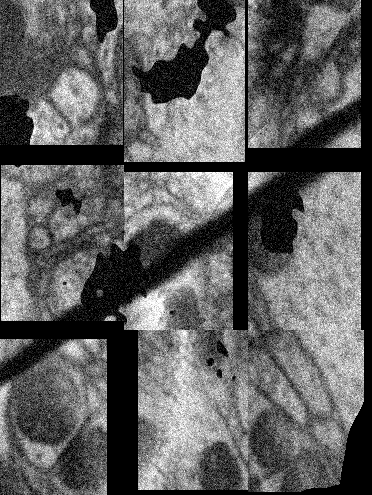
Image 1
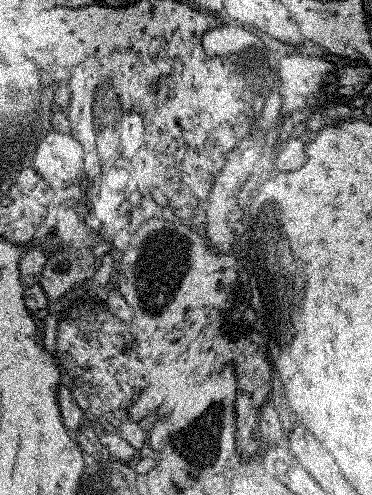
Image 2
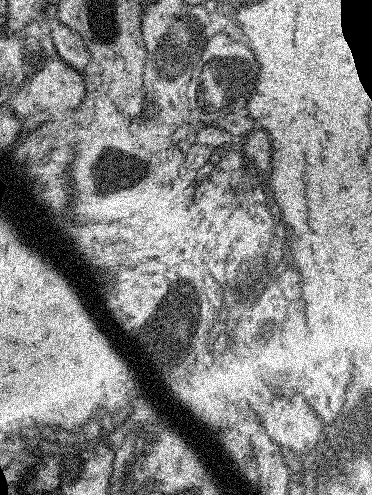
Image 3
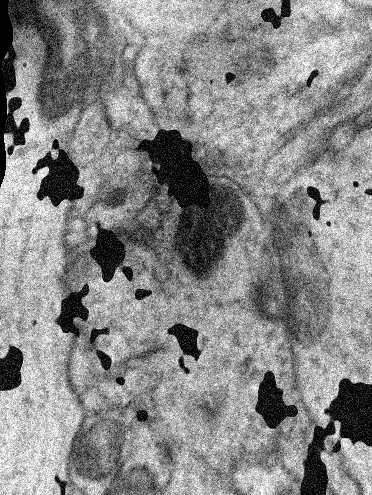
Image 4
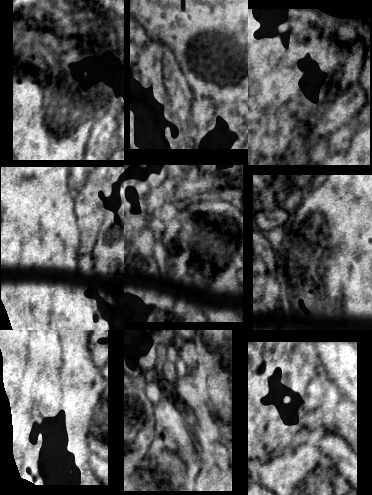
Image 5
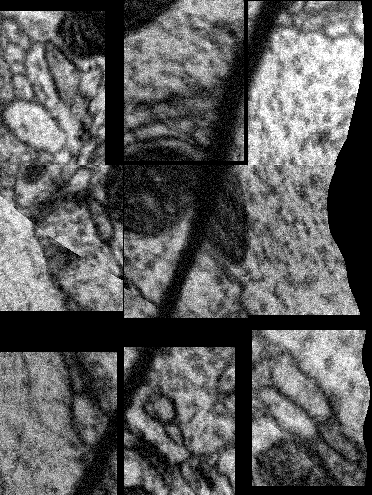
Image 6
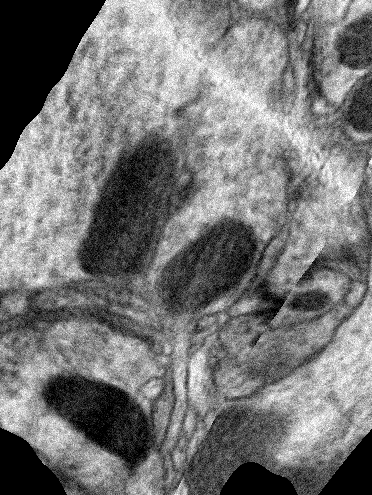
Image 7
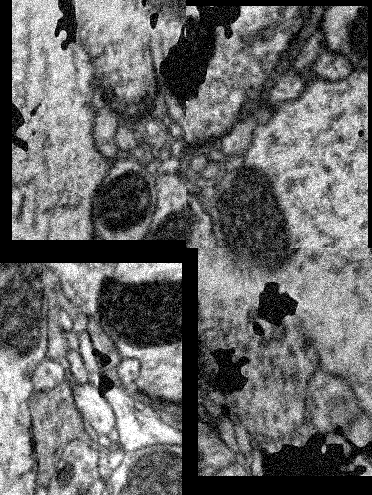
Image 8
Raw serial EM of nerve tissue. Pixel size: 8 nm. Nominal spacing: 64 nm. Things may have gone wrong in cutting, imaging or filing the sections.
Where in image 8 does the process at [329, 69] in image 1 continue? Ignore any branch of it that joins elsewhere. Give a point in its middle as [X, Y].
[288, 87]

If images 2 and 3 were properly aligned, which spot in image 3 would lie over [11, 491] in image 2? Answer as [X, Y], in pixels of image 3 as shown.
[337, 68]

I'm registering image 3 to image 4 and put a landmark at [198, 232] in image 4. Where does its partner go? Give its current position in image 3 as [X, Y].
[181, 311]

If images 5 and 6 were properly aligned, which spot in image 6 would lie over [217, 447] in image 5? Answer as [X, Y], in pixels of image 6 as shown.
[178, 467]

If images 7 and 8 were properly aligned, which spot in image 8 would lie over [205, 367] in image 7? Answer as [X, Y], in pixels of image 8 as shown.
[92, 417]

